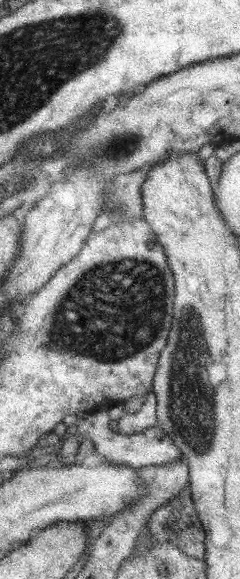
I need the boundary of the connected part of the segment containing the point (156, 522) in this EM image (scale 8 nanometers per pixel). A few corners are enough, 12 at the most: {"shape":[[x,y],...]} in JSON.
{"shape":[[187,488],[147,520],[135,543],[142,555],[152,543],[170,543],[204,561],[204,528]]}

